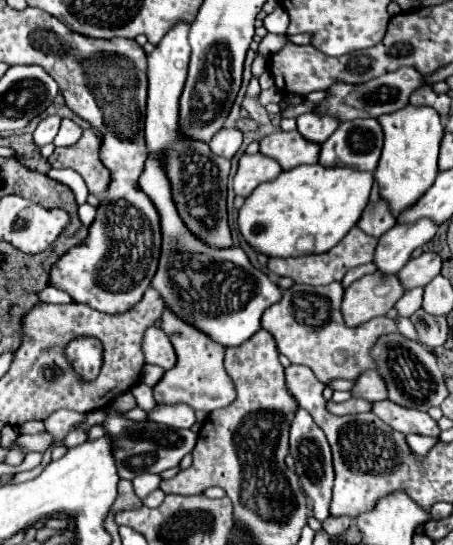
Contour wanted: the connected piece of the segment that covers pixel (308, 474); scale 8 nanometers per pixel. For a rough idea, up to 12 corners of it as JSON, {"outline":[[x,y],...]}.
{"outline":[[305,409],[289,445],[319,521],[329,517],[335,479],[325,433]]}

